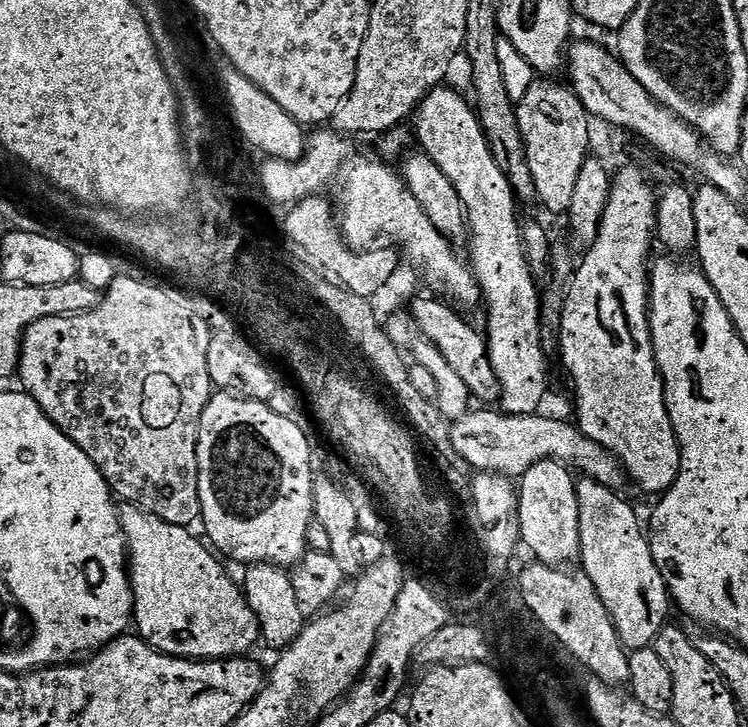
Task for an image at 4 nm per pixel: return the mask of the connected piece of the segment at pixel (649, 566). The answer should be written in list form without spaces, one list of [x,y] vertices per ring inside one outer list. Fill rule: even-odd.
[[[580,478],[576,480],[576,493],[580,523],[579,563],[597,588],[598,598],[609,611],[624,647],[628,650],[651,648],[664,625],[669,623],[670,597],[654,562],[645,525],[644,528],[640,525],[635,510],[615,488],[602,486],[591,478]]]

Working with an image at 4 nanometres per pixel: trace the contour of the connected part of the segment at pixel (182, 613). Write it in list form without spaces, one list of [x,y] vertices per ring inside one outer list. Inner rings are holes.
[[[125,503],[120,508],[120,524],[124,527],[124,543],[128,546],[130,553],[130,575],[132,578],[132,611],[134,613],[134,628],[141,640],[145,640],[150,647],[156,648],[159,652],[165,652],[168,656],[182,656],[193,660],[223,660],[225,658],[240,658],[257,643],[261,643],[260,627],[254,618],[254,610],[250,610],[248,601],[239,583],[232,581],[232,576],[219,564],[217,553],[203,539],[196,540],[192,530],[182,526],[174,526],[154,514],[150,514],[145,508],[140,508],[136,504]]]

